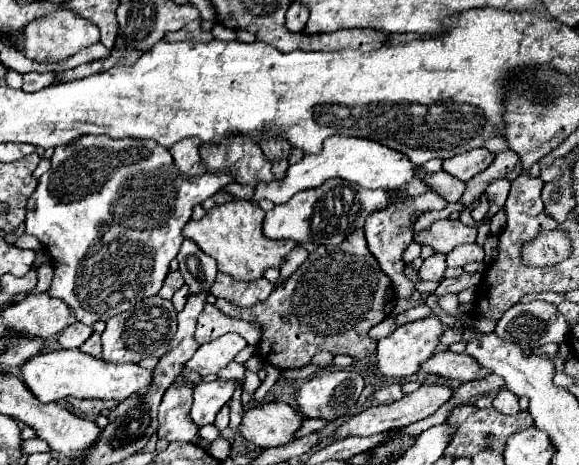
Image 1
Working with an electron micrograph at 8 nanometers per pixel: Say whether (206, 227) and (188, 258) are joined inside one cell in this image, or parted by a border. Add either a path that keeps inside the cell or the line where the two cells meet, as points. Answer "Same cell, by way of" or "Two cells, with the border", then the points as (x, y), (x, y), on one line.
Two cells, with the border (185, 240), (190, 239), (206, 255), (213, 257), (219, 272)

